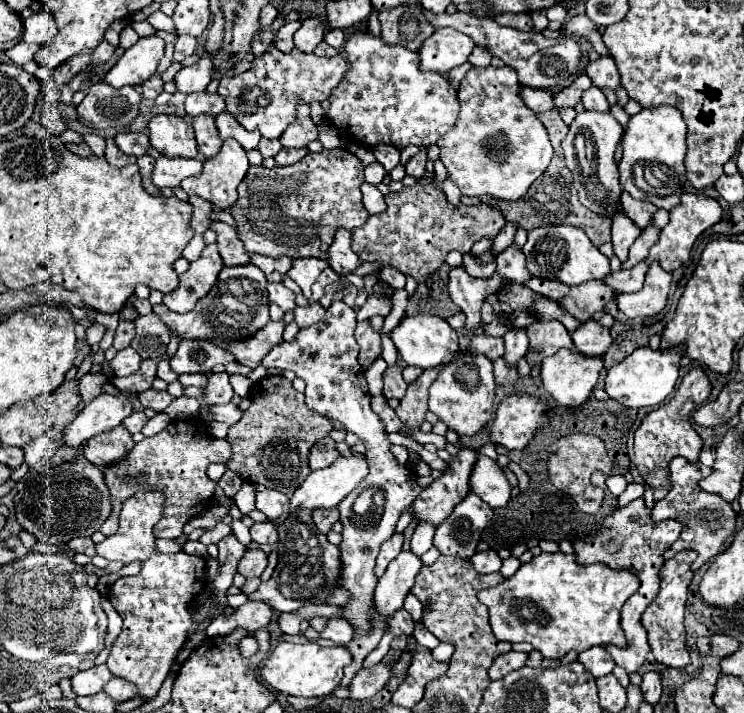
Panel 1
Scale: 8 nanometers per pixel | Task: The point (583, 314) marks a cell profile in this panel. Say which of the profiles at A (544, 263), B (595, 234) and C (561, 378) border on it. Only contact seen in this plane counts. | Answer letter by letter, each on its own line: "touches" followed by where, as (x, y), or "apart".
A: touches (584, 281)
B: apart
C: apart

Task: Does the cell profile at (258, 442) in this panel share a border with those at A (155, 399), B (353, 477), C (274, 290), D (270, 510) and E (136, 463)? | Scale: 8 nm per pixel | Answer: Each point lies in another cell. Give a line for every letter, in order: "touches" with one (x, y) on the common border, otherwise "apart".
A: apart
B: touches (301, 484)
C: apart
D: touches (279, 491)
E: touches (231, 450)

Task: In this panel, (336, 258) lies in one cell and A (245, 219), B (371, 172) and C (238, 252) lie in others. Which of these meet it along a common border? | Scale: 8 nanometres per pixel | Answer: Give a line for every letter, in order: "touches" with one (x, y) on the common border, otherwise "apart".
A: touches (333, 239)
B: apart
C: apart

